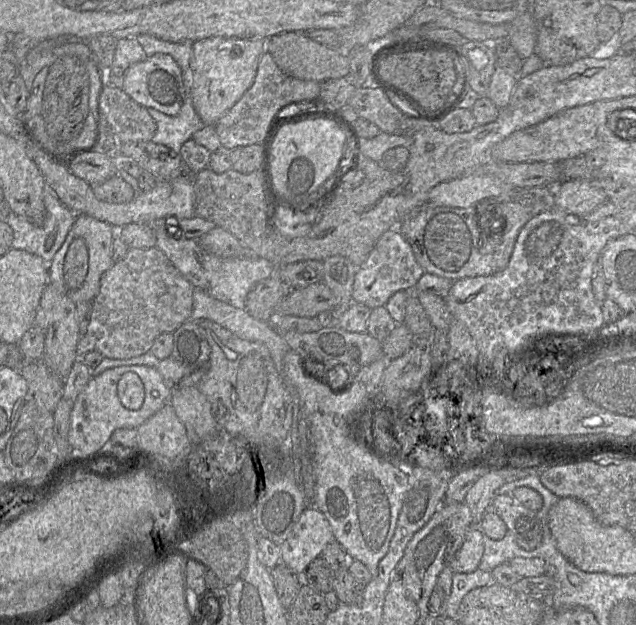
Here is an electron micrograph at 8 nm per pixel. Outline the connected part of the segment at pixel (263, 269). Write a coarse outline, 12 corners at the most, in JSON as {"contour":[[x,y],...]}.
{"contour":[[203,250],[213,298],[245,309],[247,294],[275,273],[264,258]]}

